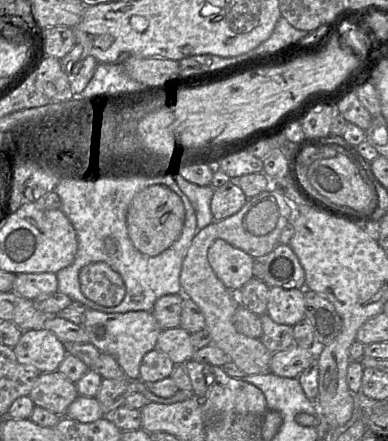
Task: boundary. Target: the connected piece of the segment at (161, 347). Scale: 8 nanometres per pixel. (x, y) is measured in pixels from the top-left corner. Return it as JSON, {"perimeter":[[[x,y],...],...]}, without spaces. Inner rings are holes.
{"perimeter":[[[181,327],[162,330],[156,349],[167,354],[176,365],[184,365],[193,360],[197,352],[192,345],[191,334]]]}

